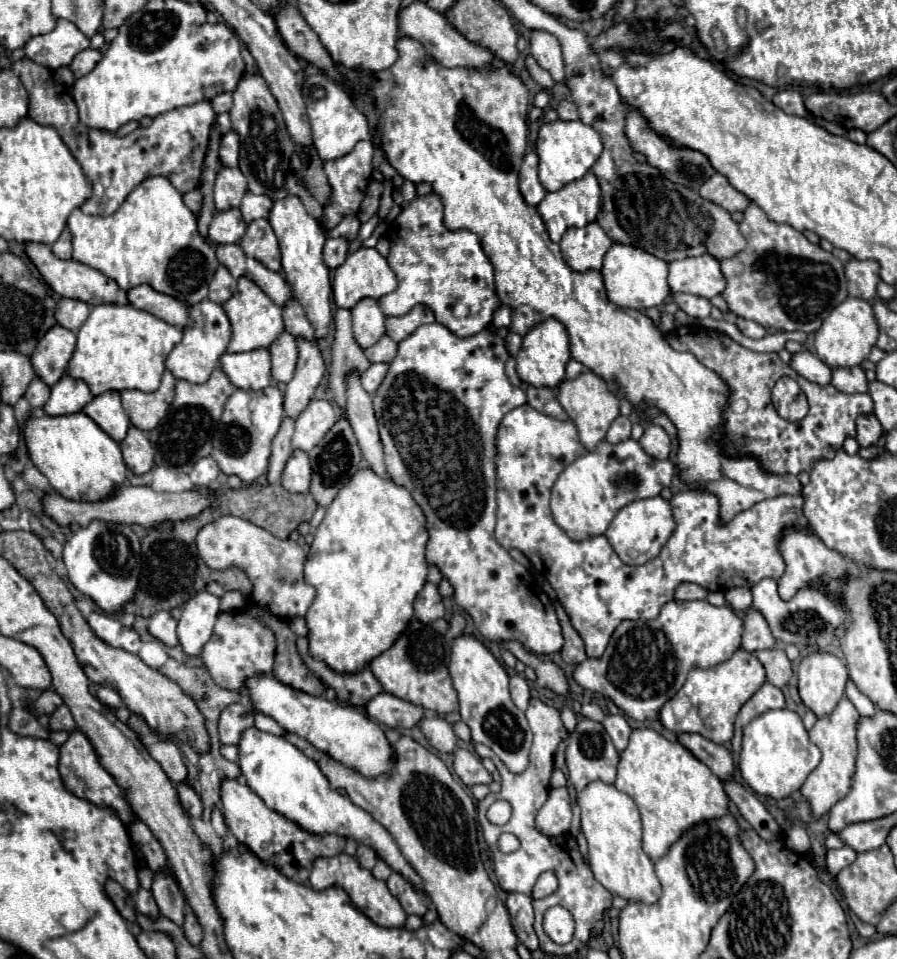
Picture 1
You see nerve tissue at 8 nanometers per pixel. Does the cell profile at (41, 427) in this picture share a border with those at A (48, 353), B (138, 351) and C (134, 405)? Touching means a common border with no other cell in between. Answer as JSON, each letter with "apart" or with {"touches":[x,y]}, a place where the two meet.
{"A":"apart","B":"apart","C":"apart"}

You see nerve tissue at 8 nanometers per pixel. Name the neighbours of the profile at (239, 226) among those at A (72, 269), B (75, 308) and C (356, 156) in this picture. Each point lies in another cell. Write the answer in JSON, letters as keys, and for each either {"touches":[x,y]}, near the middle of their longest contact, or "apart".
{"A":"apart","B":"apart","C":"apart"}

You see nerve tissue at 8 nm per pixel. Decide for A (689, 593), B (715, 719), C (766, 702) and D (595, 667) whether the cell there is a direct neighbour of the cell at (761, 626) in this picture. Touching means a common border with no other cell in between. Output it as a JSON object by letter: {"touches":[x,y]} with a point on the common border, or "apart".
{"A":"apart","B":{"touches":[746,650]},"C":"apart","D":{"touches":[742,632]}}

